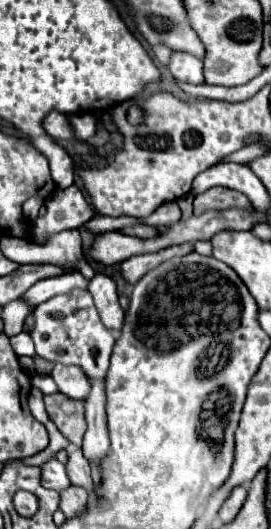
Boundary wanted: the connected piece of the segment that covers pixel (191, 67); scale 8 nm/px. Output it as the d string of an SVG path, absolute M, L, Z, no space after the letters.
M174 52L168 64L170 72L174 78L188 82L188 84L204 84L204 76L202 76L202 62L196 60L194 56L186 54L186 52Z

